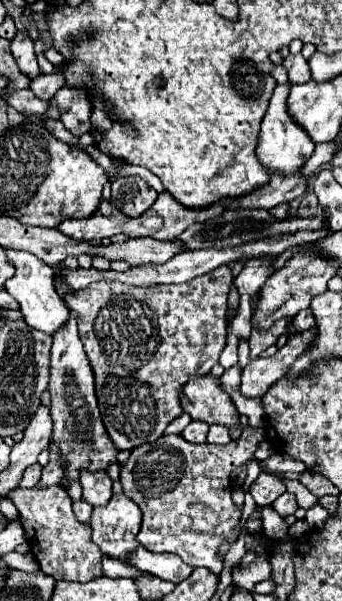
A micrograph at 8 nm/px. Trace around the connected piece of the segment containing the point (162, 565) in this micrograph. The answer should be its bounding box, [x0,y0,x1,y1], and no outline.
[127,545,191,583]

